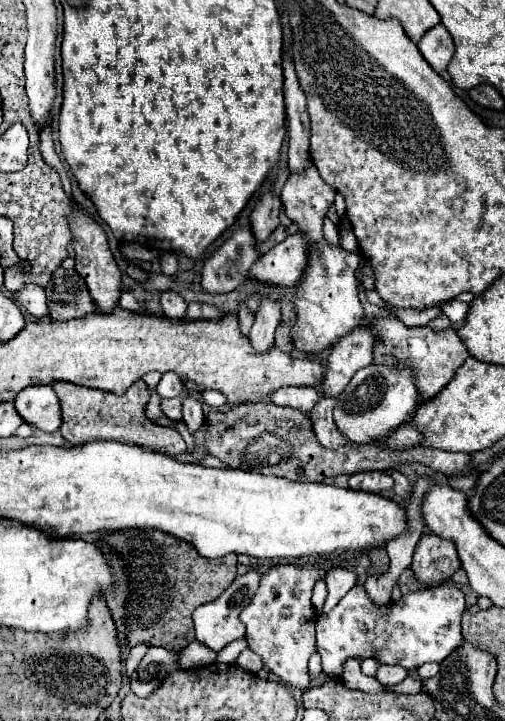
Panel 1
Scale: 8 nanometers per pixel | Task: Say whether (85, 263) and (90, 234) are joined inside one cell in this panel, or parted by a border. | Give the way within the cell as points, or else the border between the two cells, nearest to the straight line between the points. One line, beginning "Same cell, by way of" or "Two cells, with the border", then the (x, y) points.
Same cell, by way of (87, 248)

